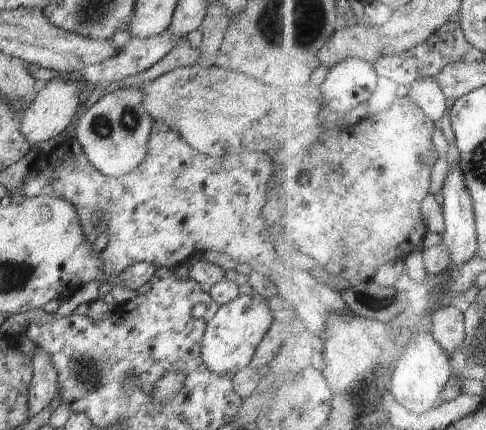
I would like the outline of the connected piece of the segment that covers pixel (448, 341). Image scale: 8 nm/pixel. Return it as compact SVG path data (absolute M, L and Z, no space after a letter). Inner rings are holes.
M453 305L443 306L435 313L434 323L430 329L449 354L455 353L467 339L466 312Z

